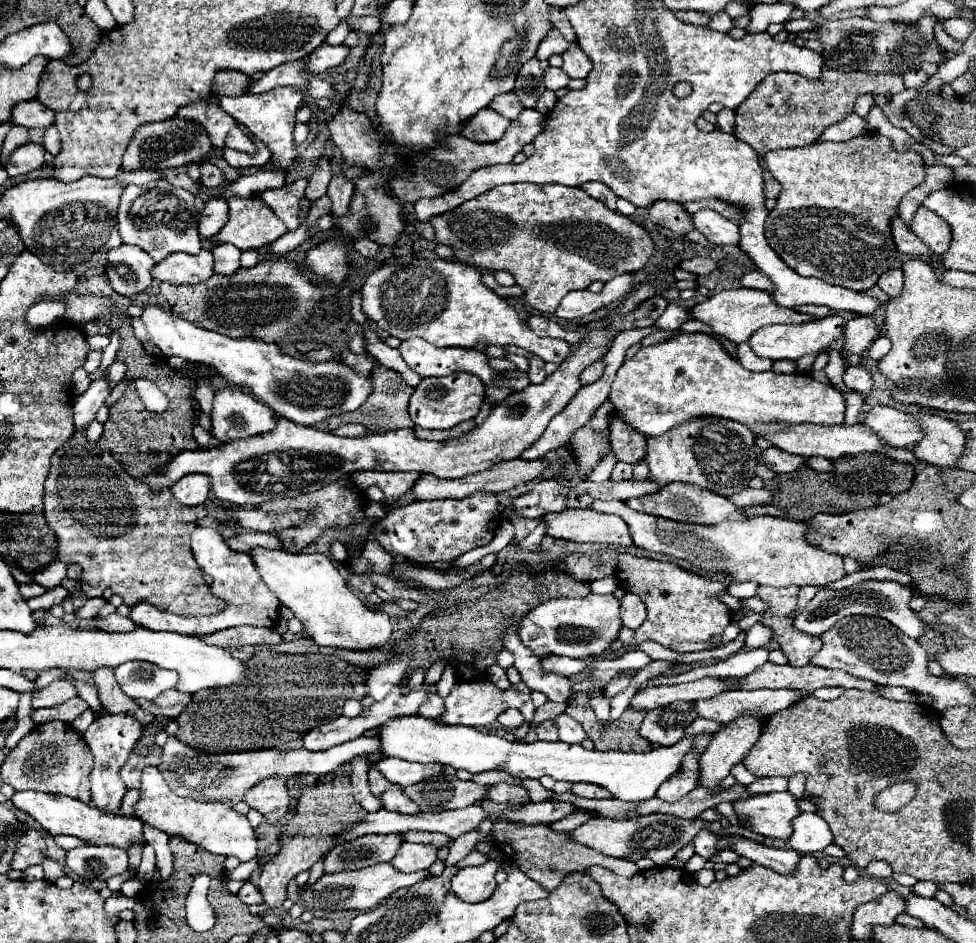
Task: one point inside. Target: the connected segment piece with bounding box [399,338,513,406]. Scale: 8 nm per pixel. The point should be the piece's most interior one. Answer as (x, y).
(426, 359)

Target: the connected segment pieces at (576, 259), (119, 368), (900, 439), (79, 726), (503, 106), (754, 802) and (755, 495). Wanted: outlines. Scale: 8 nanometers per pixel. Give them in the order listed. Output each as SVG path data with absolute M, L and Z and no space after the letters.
M503 184L461 204L455 212L435 216L431 224L437 242L451 246L459 262L479 270L505 270L513 274L515 282L525 292L527 304L543 314L553 314L561 298L571 290L585 290L595 280L609 282L615 276L641 270L655 252L649 232L639 224L605 208L605 204L591 198L581 188L569 188L563 184Z
M113 362L111 366L109 366L109 390L113 390L121 380L123 380L123 376L125 376L125 366L121 364L121 362Z
M873 406L863 420L879 436L885 436L889 444L917 444L925 434L919 420L911 414L905 414L891 406Z
M88 709L71 724L71 727L74 730L76 729L77 733L83 735L94 719L94 712L91 709Z
M509 92L509 94L501 94L501 96L497 96L497 100L493 100L491 108L493 108L495 112L505 114L509 120L515 120L515 118L521 114L523 104L519 102L519 98L517 98L513 92Z
M791 792L751 796L749 800L739 800L733 808L737 814L745 816L751 832L779 840L791 838L793 820L801 814L797 798Z
M747 488L743 492L739 492L737 496L729 498L733 504L737 506L765 506L773 502L773 492L769 490L755 490L755 488Z

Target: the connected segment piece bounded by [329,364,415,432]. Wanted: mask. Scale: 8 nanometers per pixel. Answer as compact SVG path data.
M377 364L373 368L373 396L369 396L369 400L357 412L333 416L331 422L329 422L329 430L335 430L335 426L349 424L349 422L359 422L369 432L389 432L389 430L397 430L397 428L413 428L415 424L413 424L413 420L409 418L409 412L407 412L411 394L413 394L413 388L409 384L405 384L405 380L401 378L399 372Z

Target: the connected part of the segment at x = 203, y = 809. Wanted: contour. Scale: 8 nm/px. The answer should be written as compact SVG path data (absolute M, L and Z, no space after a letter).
M155 766L143 770L139 802L135 804L135 816L139 816L145 824L151 824L157 830L163 830L169 836L181 836L207 852L221 856L237 856L241 862L253 860L257 854L257 836L249 826L247 816L237 814L233 808L225 808L221 802L195 802L191 798L181 798L173 794L167 782L161 778L161 772Z

